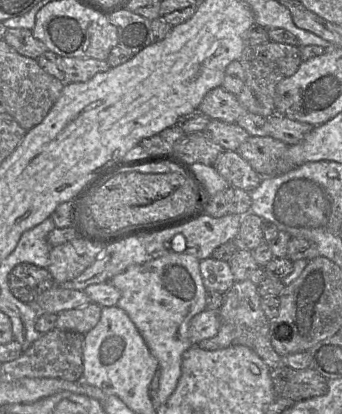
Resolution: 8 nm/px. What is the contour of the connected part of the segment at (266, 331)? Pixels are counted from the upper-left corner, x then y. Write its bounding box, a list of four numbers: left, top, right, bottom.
[198,279,282,370]

